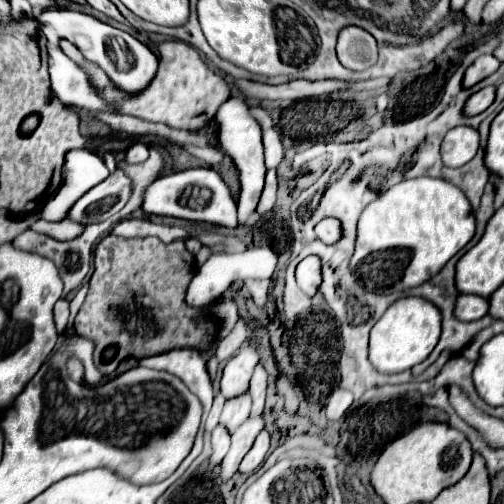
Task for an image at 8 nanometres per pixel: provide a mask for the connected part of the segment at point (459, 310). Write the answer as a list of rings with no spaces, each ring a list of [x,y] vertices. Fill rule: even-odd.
[[[460,294],[454,306],[454,316],[460,322],[472,322],[488,312],[488,300],[474,294]]]

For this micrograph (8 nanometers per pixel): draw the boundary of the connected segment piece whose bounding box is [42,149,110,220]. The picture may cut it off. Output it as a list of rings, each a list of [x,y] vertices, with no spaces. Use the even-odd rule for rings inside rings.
[[[86,149],[68,152],[62,168],[62,184],[50,196],[42,212],[42,218],[46,220],[62,220],[74,200],[110,174],[103,159]]]

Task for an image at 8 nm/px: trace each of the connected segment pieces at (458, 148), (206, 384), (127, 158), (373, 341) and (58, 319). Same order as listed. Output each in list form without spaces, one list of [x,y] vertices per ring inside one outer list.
[[[468,126],[452,128],[440,144],[442,162],[448,168],[464,166],[474,158],[476,150],[478,150],[478,132]]]
[[[170,350],[166,354],[142,358],[142,366],[166,370],[178,376],[190,388],[190,392],[194,392],[200,398],[204,410],[210,410],[214,394],[210,376],[206,372],[206,358],[198,350]]]
[[[142,142],[132,144],[126,152],[124,152],[124,162],[132,164],[132,162],[144,162],[148,158],[148,146]]]
[[[400,298],[370,332],[370,364],[380,374],[400,374],[424,362],[440,338],[440,310],[424,298]]]
[[[60,298],[58,302],[56,302],[56,306],[54,306],[53,310],[54,314],[54,322],[56,322],[56,328],[58,328],[58,332],[62,334],[64,330],[66,330],[66,326],[68,326],[68,302],[64,300],[64,298]]]

